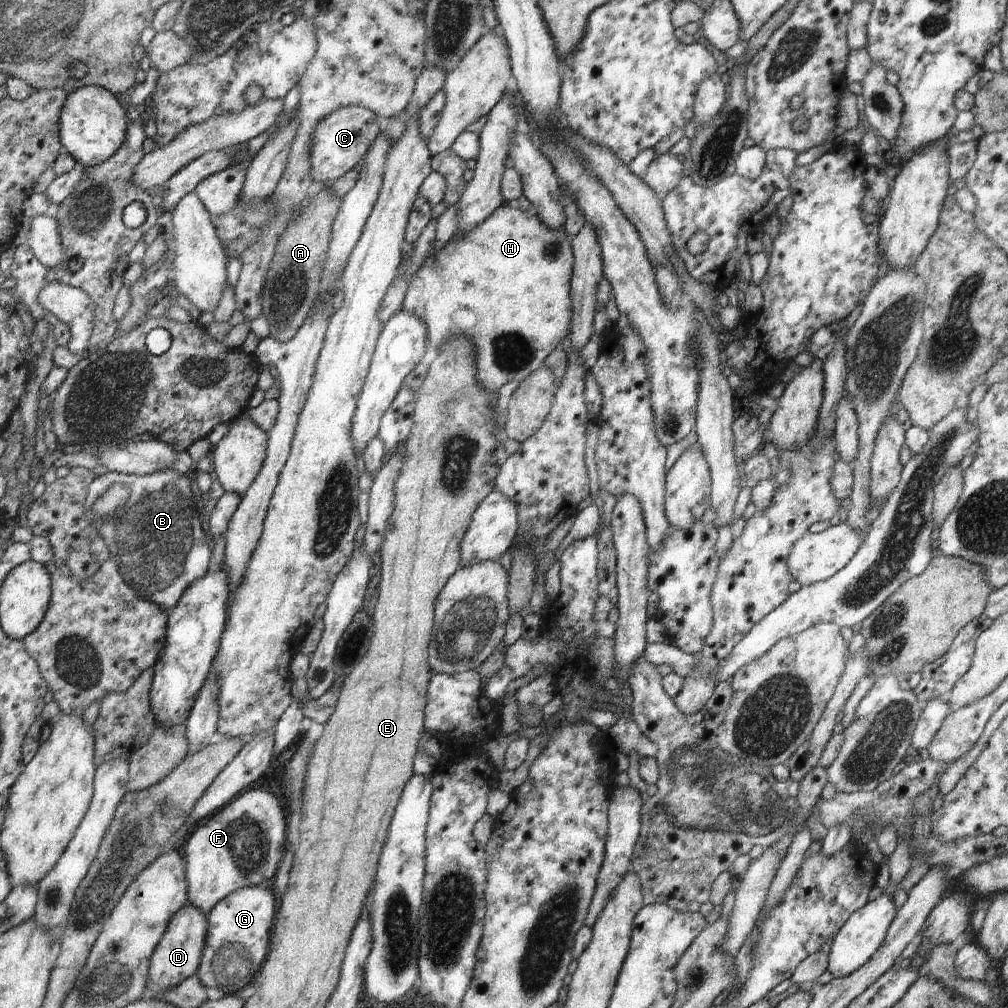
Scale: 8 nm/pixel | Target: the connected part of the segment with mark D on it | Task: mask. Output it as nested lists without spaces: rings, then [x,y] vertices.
[[[187,905],[178,910],[168,922],[166,932],[160,940],[159,947],[154,950],[150,958],[150,969],[146,986],[158,995],[164,990],[170,990],[184,982],[186,978],[196,975],[198,971],[204,944],[206,944],[206,932],[208,932],[208,918],[206,912],[198,910],[194,906]]]

